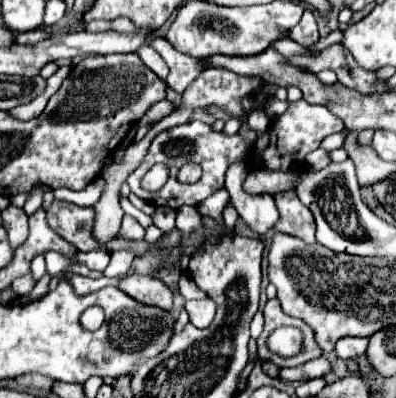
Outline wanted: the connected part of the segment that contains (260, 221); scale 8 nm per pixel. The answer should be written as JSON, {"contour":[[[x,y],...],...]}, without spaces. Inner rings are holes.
{"contour":[[[236,162],[230,166],[226,174],[226,188],[230,192],[230,202],[238,210],[244,224],[248,224],[258,234],[266,234],[280,218],[278,208],[274,204],[274,196],[260,194],[250,196],[242,190],[238,184],[238,178],[242,178],[242,172],[248,172],[248,167],[243,162]],[[240,172],[240,174],[238,174]]]}

